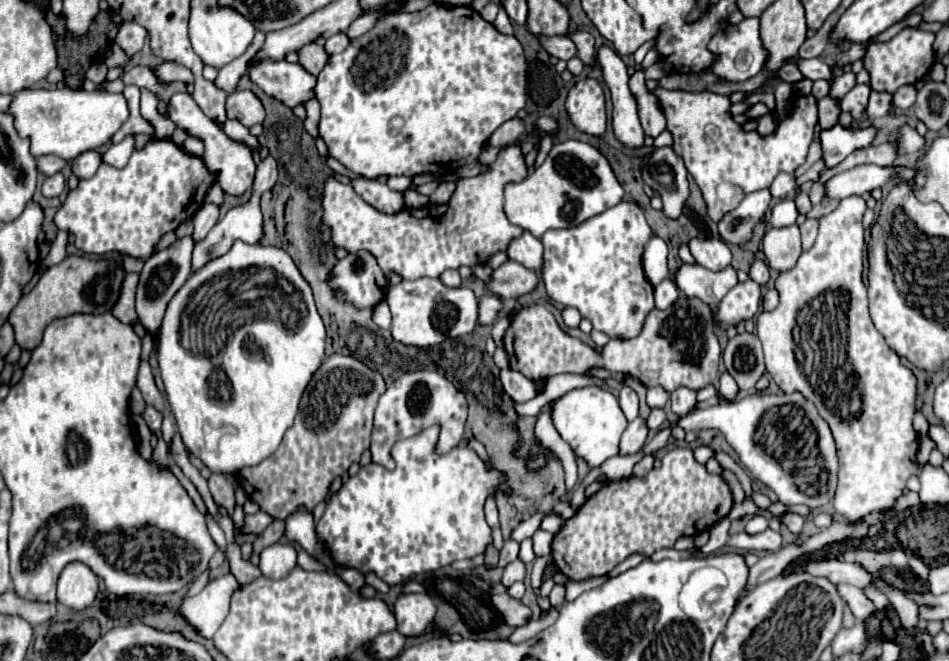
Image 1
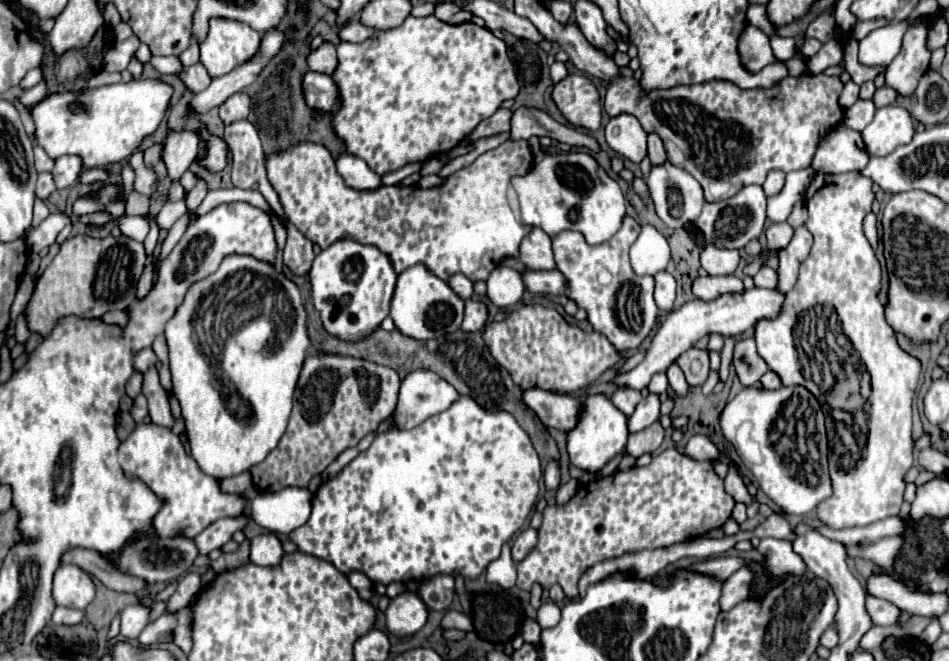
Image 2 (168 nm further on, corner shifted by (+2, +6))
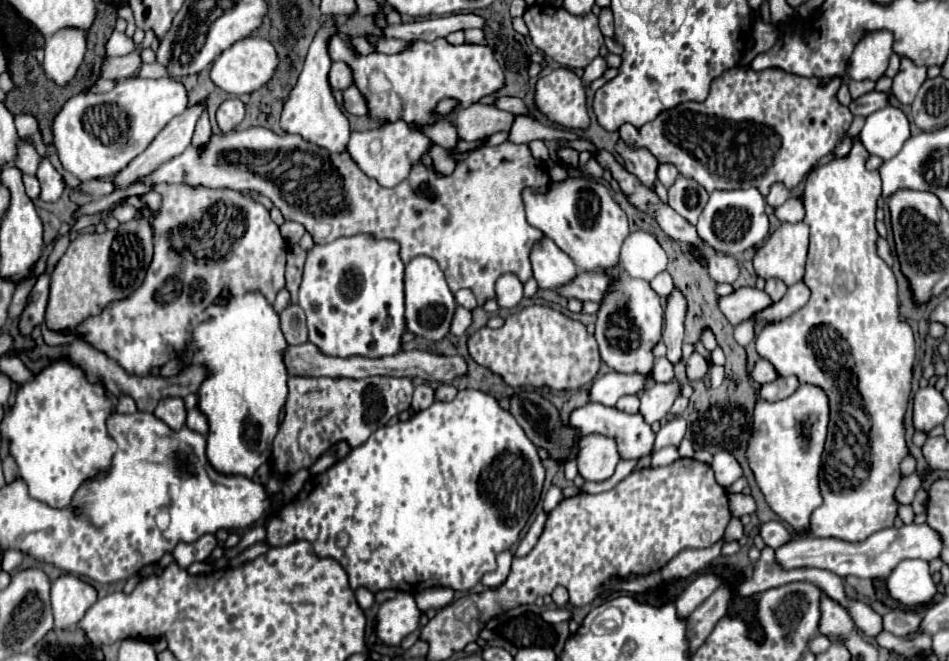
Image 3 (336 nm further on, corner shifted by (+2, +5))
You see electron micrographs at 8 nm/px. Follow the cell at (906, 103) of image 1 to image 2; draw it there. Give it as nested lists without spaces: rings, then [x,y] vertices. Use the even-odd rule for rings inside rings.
[[[883,86],[883,88],[877,88],[877,92],[873,96],[873,104],[877,108],[889,106],[889,104],[895,102],[895,98],[897,98],[897,92],[893,92],[893,88],[889,88],[889,86]]]

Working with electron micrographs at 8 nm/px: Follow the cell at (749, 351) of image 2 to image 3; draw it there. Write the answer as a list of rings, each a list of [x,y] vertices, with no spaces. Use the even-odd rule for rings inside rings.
[[[759,359],[759,361],[753,365],[753,369],[751,369],[751,379],[753,379],[755,383],[759,383],[759,385],[769,383],[769,381],[775,381],[775,377],[777,377],[777,371],[775,371],[775,369],[771,367],[771,363],[765,361],[765,359]]]

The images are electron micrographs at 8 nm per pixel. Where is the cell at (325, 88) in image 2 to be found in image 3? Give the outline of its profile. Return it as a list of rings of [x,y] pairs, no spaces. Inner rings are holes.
[[[349,85],[349,89],[343,91],[343,107],[347,113],[353,113],[353,115],[365,115],[367,113],[365,99],[361,97],[361,93],[355,85]]]

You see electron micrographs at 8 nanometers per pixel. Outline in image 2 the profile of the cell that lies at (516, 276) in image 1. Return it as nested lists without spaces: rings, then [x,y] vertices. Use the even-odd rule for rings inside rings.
[[[527,270],[523,274],[525,286],[529,292],[537,292],[537,294],[551,294],[551,296],[561,296],[567,294],[567,278],[559,272],[533,272]]]

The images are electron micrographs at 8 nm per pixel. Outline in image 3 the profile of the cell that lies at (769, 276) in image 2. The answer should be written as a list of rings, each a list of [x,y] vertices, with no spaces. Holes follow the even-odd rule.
[[[771,277],[769,281],[765,281],[765,293],[767,293],[773,301],[781,299],[781,297],[785,295],[785,291],[787,291],[787,285],[785,285],[783,281],[777,281],[775,277]]]

